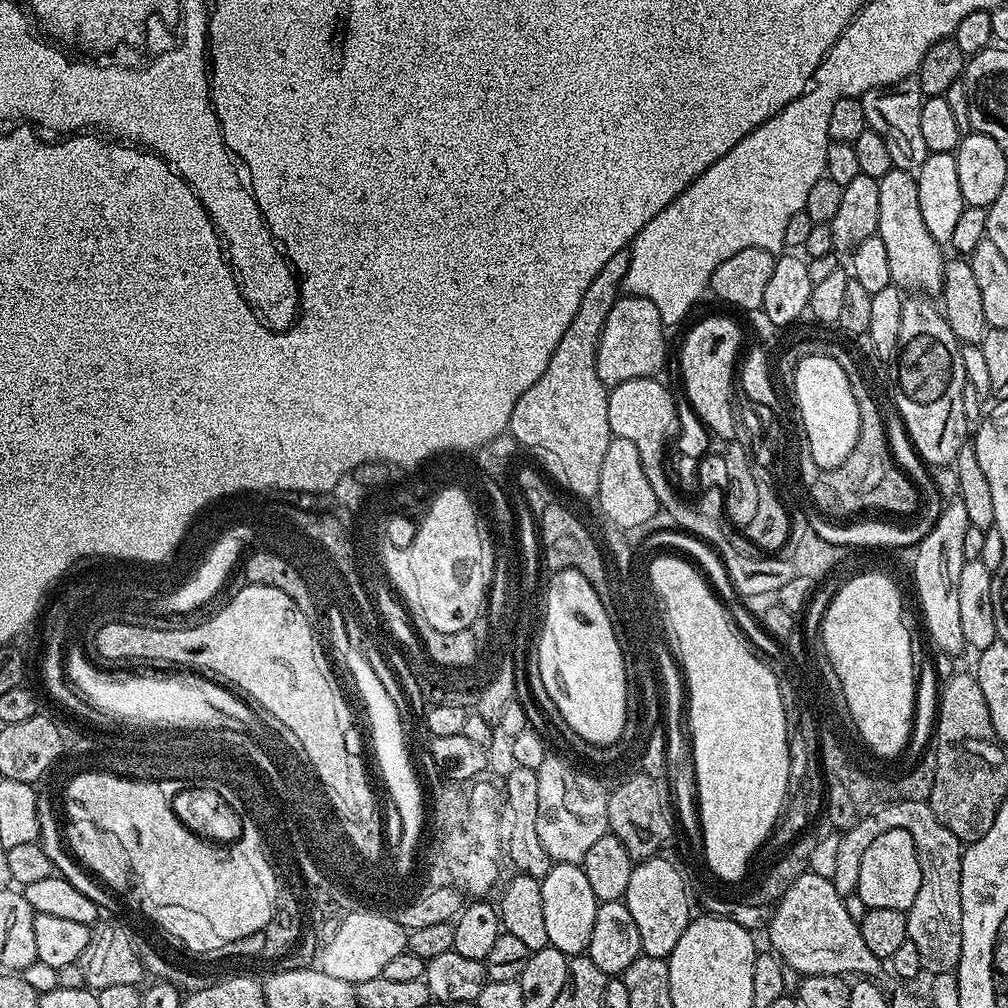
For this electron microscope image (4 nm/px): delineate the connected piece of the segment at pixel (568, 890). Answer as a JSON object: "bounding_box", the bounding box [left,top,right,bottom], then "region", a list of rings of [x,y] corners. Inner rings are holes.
{"bounding_box":[540,863,598,957],"region":[[[553,863],[549,872],[540,880],[540,885],[549,945],[562,950],[562,954],[568,957],[587,953],[598,901],[594,890],[590,890],[590,882],[586,879],[583,867],[578,864]]]}

